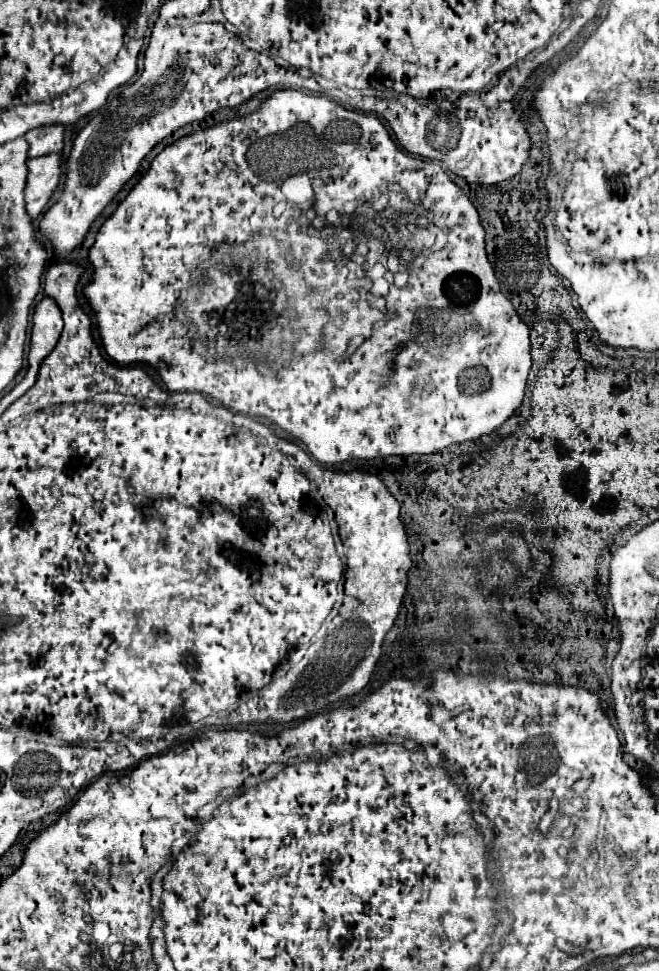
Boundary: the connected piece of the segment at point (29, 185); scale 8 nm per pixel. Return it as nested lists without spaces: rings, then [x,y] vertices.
[[[59,153],[43,155],[27,161],[29,175],[25,183],[25,209],[29,217],[35,219],[45,209],[53,191],[57,189],[59,175],[61,175],[59,165],[61,165]]]

